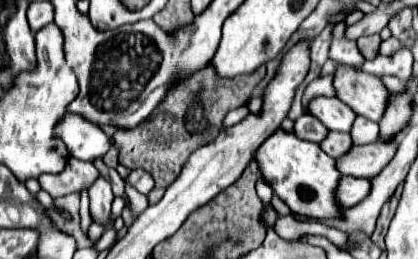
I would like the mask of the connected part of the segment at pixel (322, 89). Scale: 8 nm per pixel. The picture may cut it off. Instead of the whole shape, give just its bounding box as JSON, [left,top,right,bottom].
[303,76,335,112]

